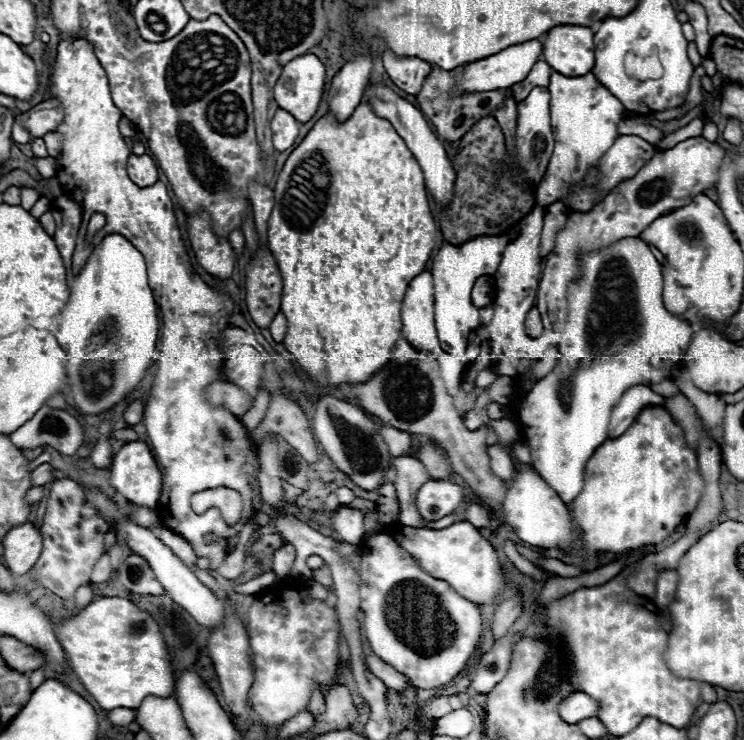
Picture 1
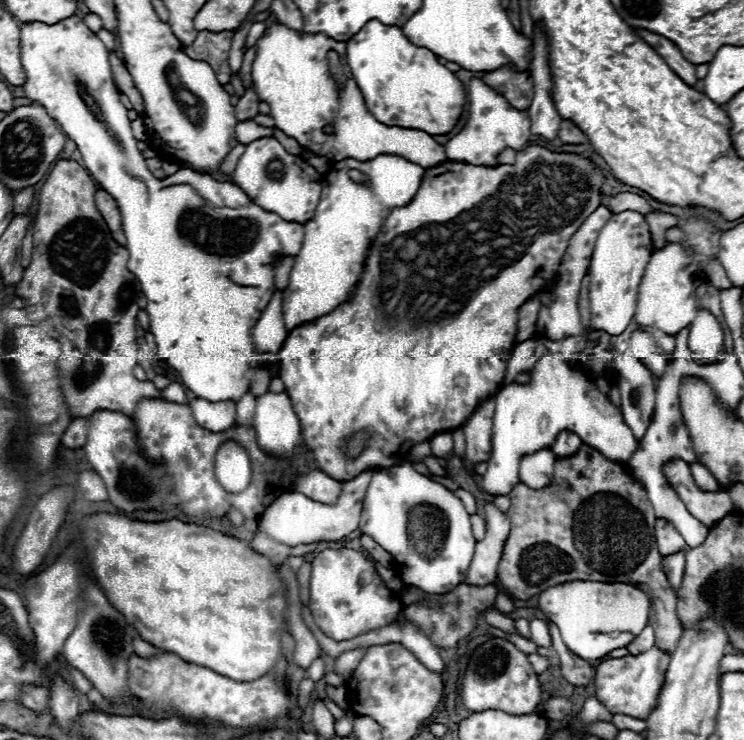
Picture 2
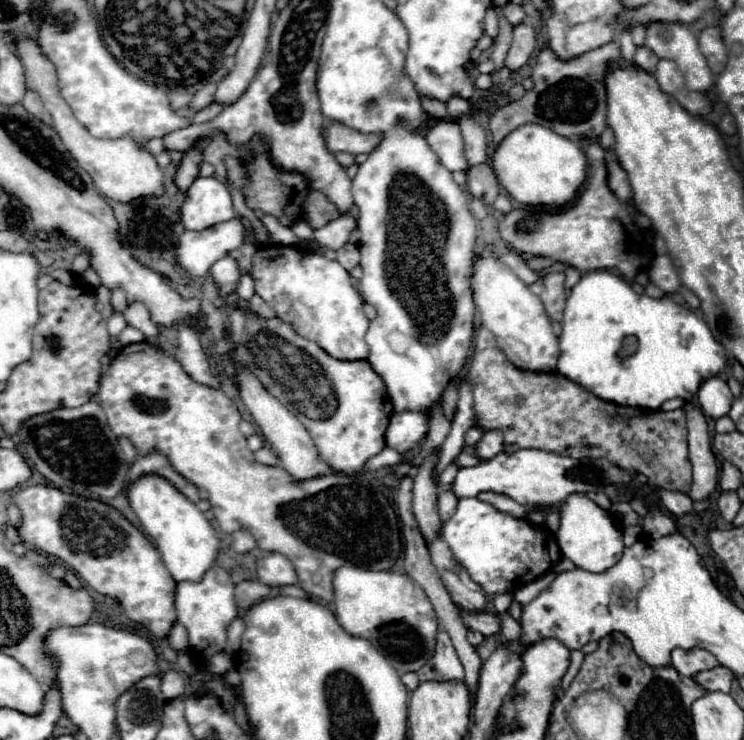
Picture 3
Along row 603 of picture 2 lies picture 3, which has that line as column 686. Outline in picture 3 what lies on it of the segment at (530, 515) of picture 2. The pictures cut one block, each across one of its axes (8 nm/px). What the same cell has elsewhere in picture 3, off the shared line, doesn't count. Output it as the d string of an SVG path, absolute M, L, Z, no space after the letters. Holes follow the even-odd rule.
M676 648L672 652L672 666L682 674L682 676L694 676L702 670L716 668L720 662L716 660L714 654L702 648L692 648L692 650L682 650Z

